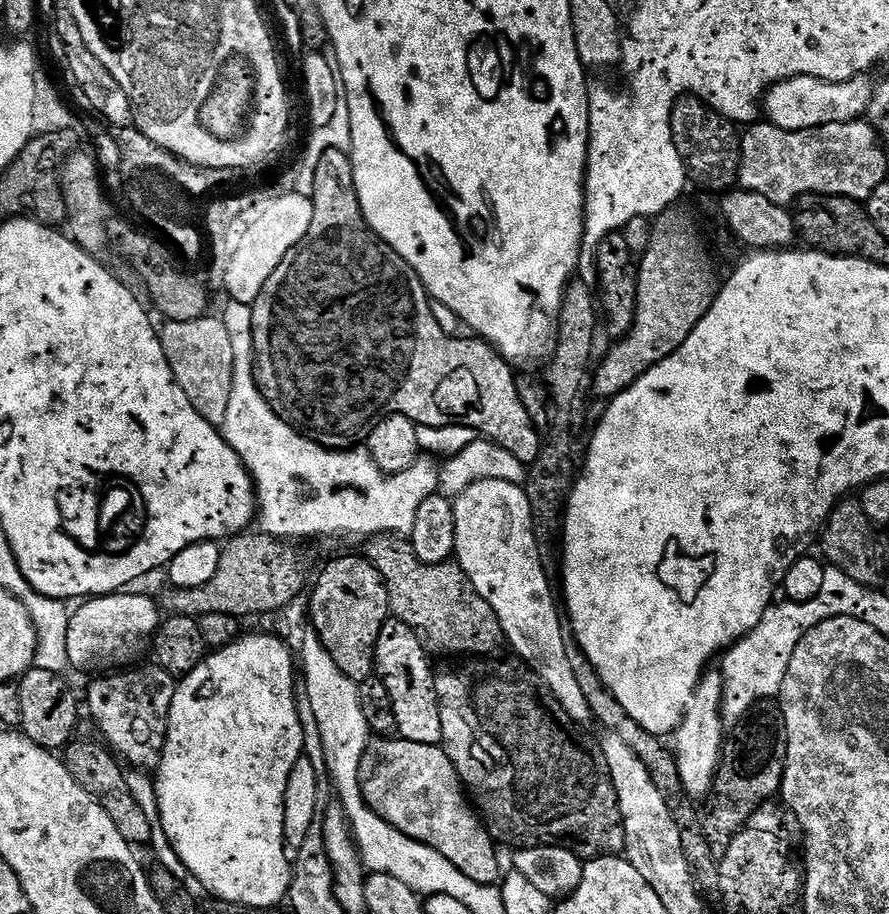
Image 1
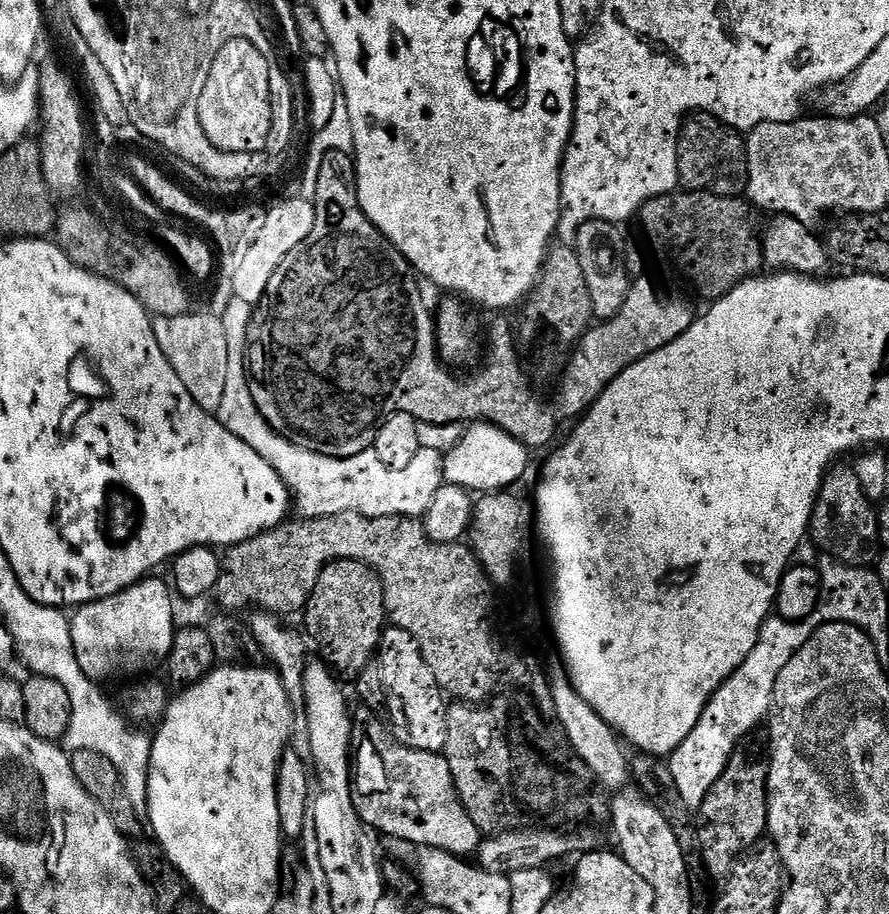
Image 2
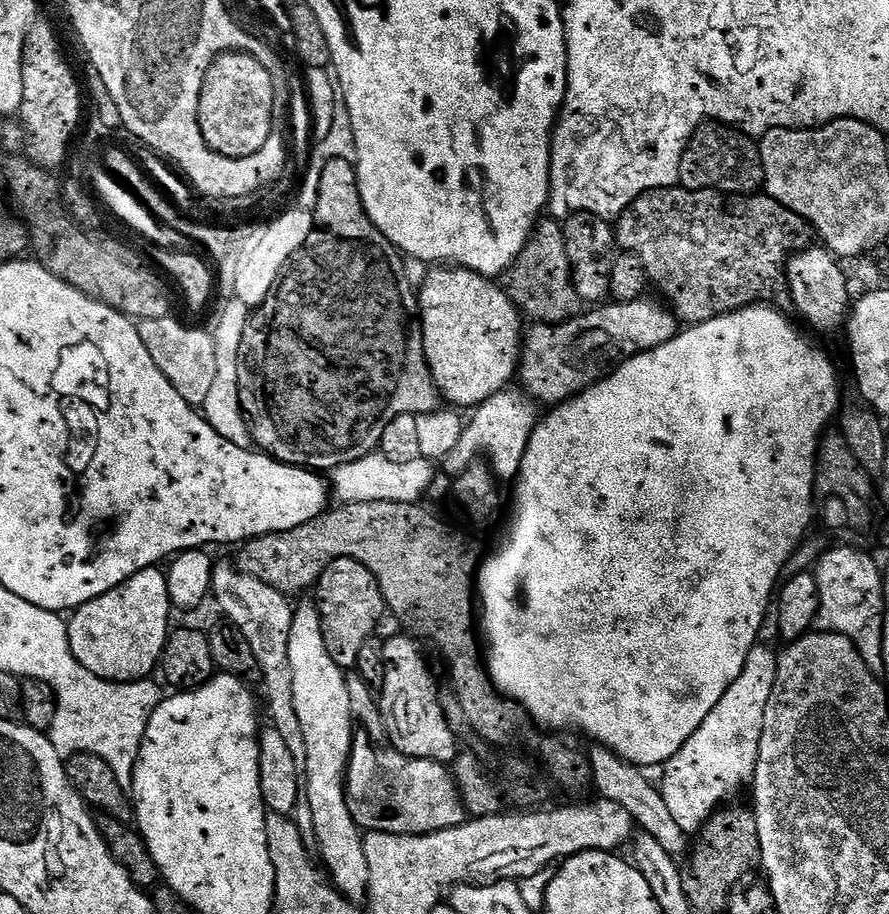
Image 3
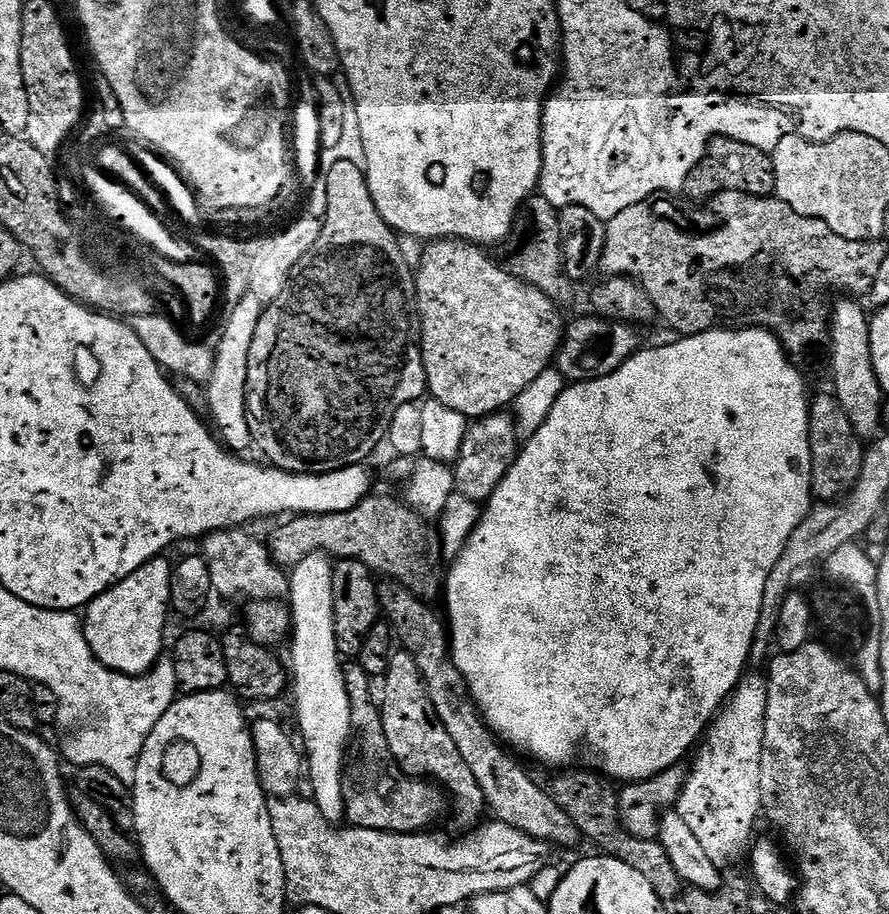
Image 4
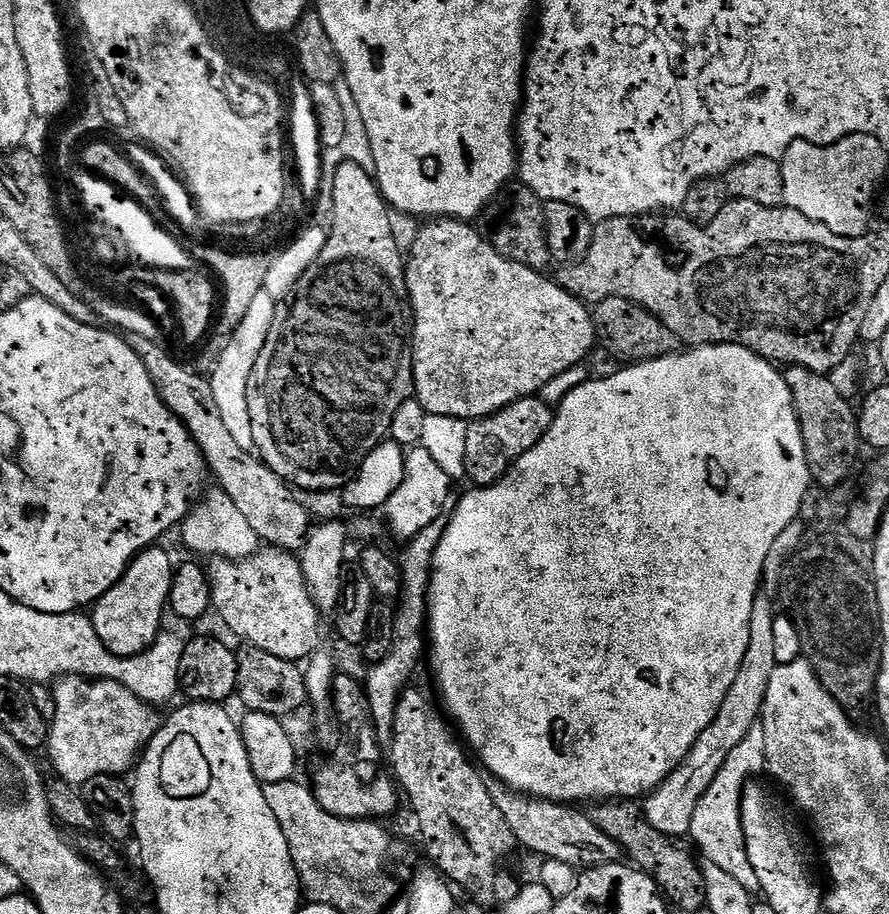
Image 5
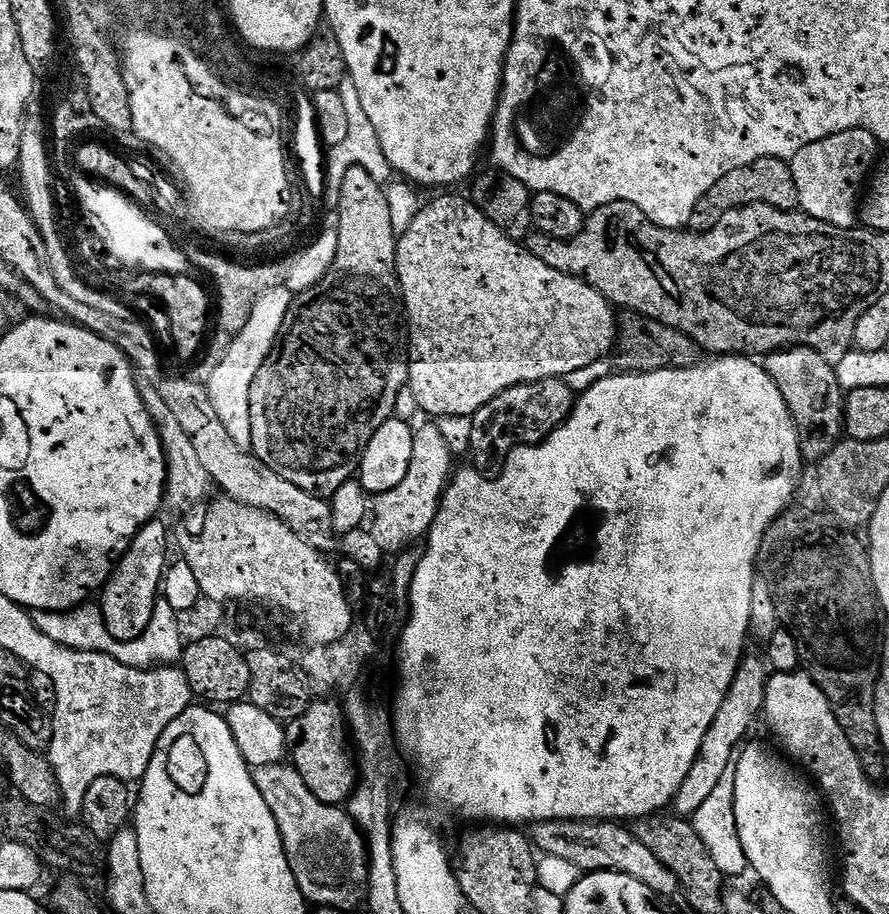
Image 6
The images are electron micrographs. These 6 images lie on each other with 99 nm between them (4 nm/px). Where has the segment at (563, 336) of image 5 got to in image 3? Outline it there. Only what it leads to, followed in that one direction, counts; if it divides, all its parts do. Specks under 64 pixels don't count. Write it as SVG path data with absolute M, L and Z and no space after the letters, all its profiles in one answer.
M436 266L429 271L426 284L418 290L424 349L430 374L441 397L460 410L477 409L480 404L507 389L520 371L522 349L526 343L526 324L515 299L496 284L499 283L495 279L480 276L469 268Z

